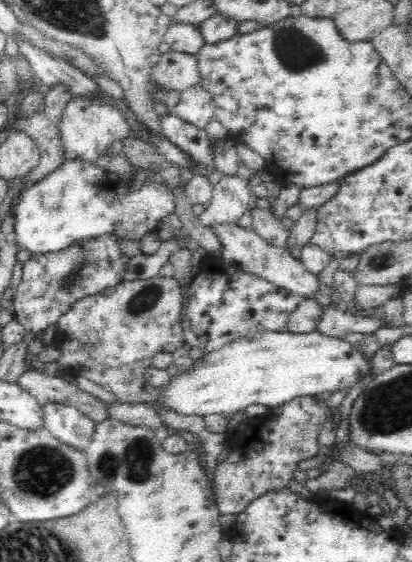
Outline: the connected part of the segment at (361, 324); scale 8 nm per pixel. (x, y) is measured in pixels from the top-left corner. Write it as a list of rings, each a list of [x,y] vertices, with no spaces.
[[[332,304],[321,306],[321,316],[317,320],[315,331],[329,338],[345,339],[351,332],[371,334],[381,327],[383,320],[365,317],[364,314],[353,315],[337,310]]]

